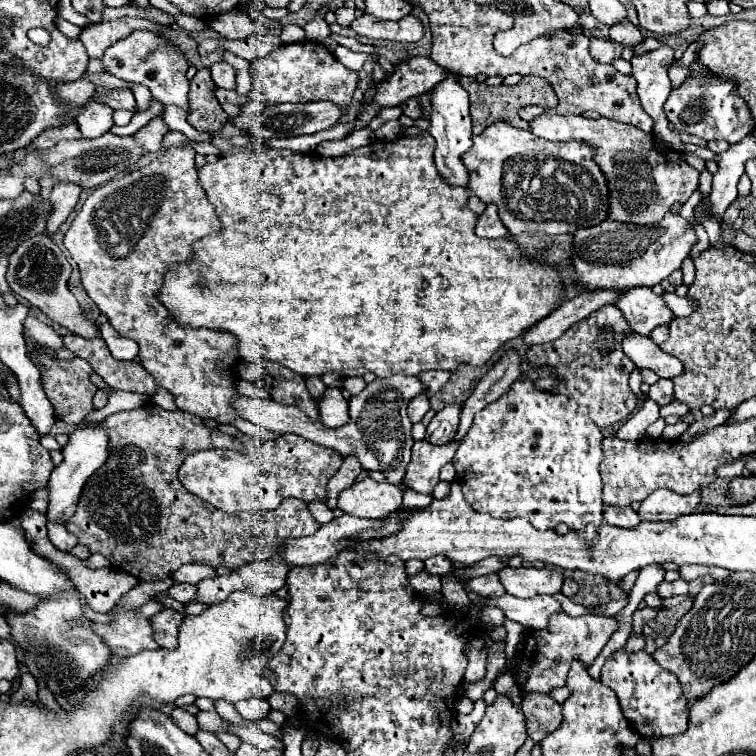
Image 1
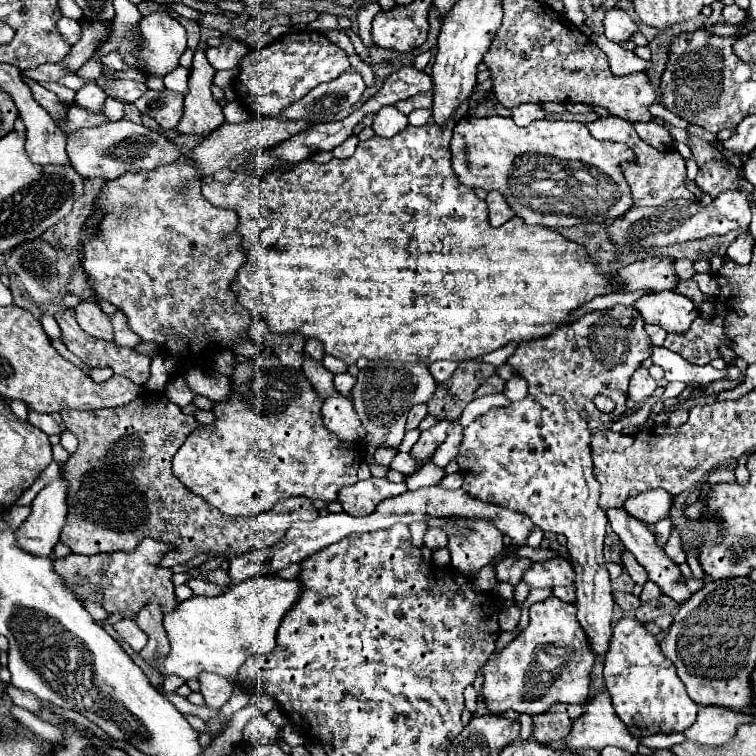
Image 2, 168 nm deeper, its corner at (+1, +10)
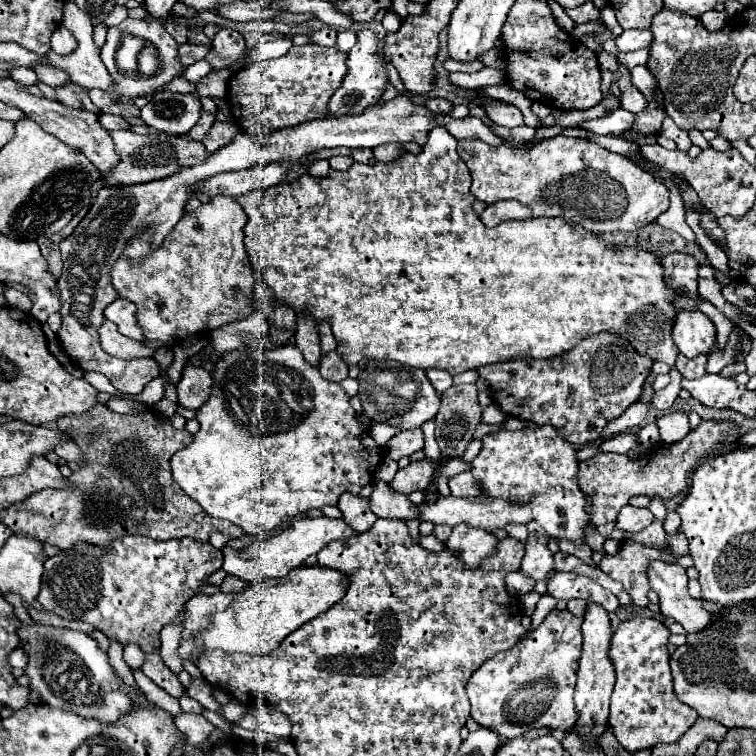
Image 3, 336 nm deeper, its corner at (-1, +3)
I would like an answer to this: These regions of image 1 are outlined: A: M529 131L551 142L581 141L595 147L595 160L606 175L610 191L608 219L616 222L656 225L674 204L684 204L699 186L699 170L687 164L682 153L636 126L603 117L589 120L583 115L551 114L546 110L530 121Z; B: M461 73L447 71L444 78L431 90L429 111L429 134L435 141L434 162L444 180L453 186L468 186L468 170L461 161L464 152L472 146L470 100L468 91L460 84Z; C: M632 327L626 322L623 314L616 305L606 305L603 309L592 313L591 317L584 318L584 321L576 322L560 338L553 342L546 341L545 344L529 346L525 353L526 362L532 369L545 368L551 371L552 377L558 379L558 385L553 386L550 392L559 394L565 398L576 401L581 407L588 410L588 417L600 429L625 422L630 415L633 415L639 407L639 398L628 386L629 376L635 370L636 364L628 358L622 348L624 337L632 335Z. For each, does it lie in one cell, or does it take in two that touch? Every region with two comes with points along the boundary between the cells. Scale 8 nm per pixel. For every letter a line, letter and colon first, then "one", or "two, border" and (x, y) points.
A: one
B: one
C: one

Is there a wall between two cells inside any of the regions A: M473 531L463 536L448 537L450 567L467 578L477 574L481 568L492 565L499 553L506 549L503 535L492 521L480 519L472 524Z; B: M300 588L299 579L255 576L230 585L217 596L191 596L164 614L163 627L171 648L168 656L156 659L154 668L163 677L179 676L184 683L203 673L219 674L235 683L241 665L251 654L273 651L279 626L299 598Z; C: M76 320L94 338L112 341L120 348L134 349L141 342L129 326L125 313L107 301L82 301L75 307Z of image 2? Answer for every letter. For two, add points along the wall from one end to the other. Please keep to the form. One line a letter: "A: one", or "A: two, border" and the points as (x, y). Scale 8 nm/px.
A: one
B: one
C: two, border (99, 303), (100, 309), (110, 319), (112, 340)

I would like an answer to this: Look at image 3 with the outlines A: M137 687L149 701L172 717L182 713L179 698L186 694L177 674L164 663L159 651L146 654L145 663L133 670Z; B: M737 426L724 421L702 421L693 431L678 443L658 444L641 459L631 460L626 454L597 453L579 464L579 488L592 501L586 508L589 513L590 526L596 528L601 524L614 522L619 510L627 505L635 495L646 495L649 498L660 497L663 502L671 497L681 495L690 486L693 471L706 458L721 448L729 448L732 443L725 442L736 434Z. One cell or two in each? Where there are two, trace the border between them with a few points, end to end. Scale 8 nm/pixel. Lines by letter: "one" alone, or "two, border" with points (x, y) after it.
A: two, border (140, 668), (156, 684), (178, 700)
B: one

